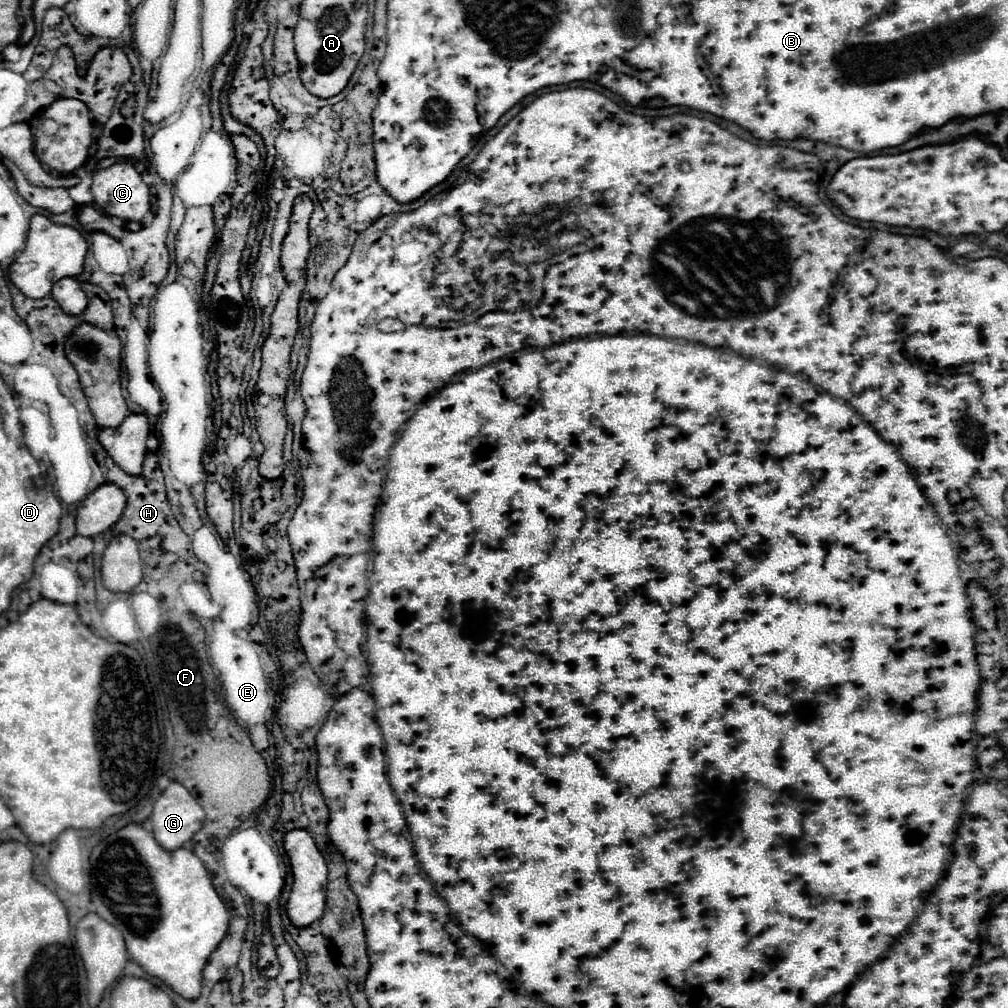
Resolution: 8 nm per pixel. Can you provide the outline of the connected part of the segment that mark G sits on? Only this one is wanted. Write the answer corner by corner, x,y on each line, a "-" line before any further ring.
173,780
155,800
149,818
155,840
165,850
177,850
201,828
205,812
189,790

